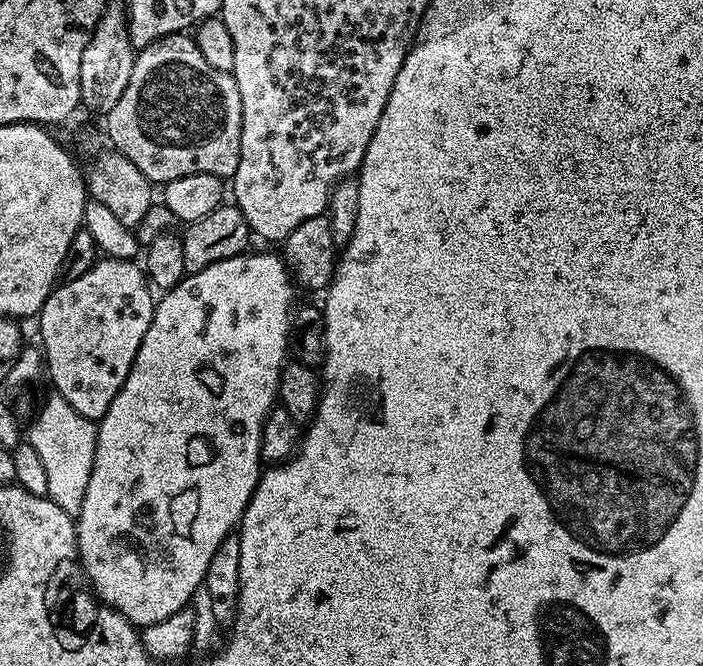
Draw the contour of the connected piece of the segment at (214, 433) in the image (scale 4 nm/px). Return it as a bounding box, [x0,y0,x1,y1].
[74,252,294,629]

